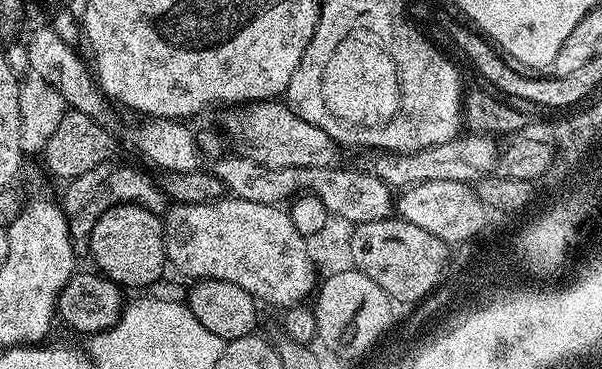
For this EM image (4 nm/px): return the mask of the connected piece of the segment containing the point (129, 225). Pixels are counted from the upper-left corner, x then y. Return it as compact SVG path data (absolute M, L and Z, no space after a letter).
M118 205L110 207L100 216L93 218L90 229L90 257L95 261L97 272L109 281L115 281L121 285L123 290L142 289L138 291L149 290L150 285L163 280L167 272L168 262L166 259L166 244L162 239L164 232L164 221L157 213L146 210L138 205Z

